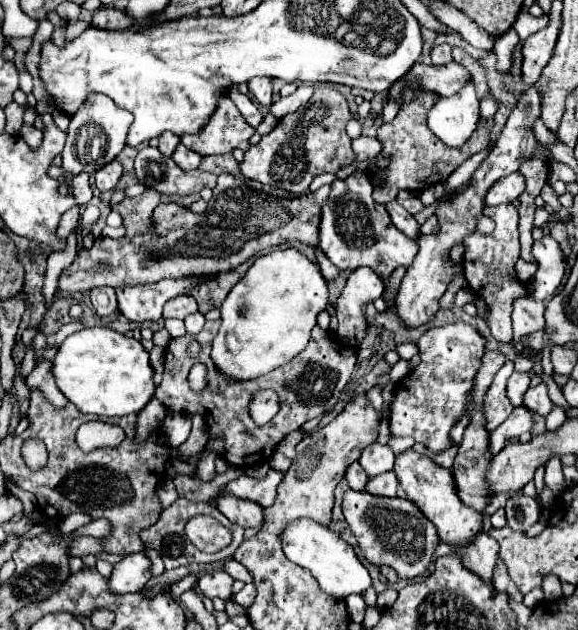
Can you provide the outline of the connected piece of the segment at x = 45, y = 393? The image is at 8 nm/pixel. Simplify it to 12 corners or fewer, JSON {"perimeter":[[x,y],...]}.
{"perimeter":[[38,361],[26,379],[30,391],[38,389],[56,409],[68,399],[56,389],[50,361]]}

